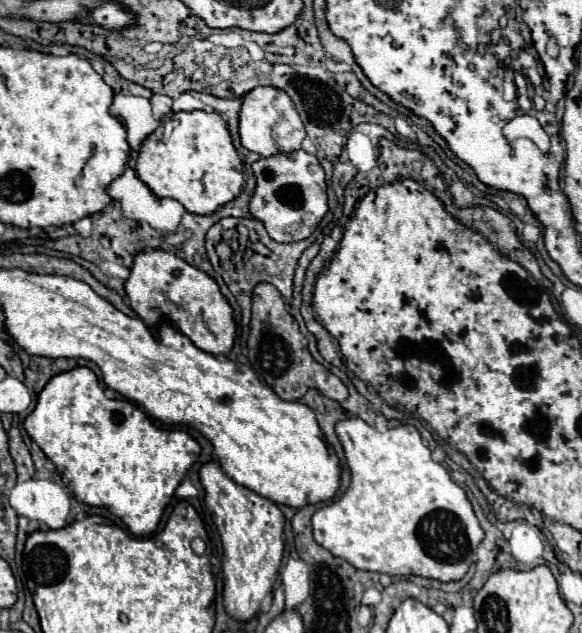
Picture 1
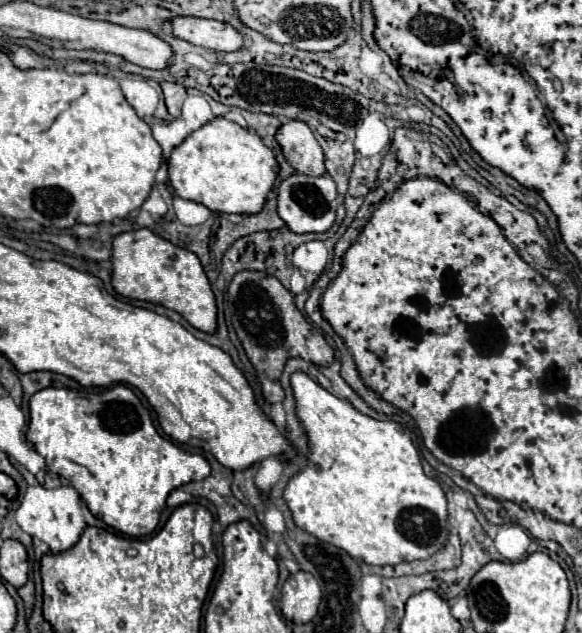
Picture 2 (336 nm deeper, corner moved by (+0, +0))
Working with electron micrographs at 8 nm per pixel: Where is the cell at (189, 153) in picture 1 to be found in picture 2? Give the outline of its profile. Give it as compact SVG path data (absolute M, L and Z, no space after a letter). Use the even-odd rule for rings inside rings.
M222 116L194 130L180 146L172 150L168 158L168 180L174 194L200 202L220 214L260 212L266 202L266 194L276 180L276 172L278 162L272 150L266 148L254 132Z

